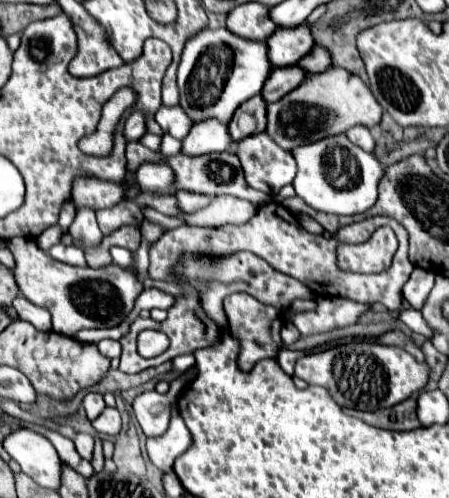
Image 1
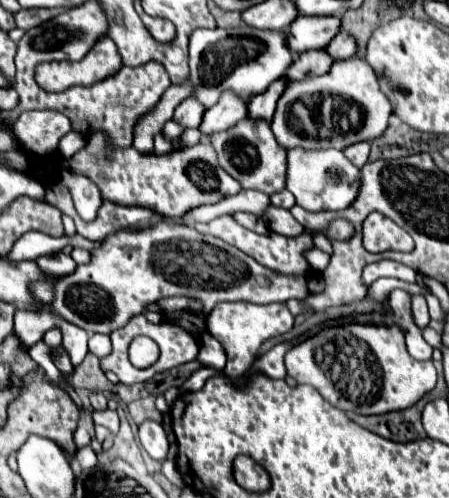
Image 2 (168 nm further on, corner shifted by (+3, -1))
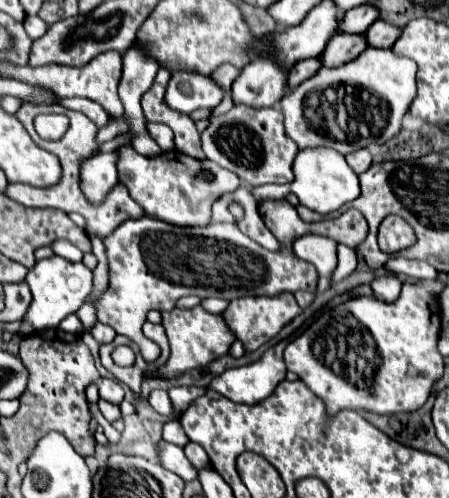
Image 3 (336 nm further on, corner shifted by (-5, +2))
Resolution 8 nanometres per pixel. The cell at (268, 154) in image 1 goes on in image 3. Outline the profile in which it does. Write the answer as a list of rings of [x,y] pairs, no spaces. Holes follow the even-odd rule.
[[[234,104],[230,112],[210,118],[206,130],[200,134],[200,140],[206,158],[234,172],[248,186],[288,184],[294,178],[292,162],[298,154],[298,146],[286,136],[278,108],[252,108]]]

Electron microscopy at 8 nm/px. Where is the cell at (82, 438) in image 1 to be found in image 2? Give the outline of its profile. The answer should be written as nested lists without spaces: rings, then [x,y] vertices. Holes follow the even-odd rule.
[[[90,445],[80,447],[74,457],[78,459],[78,463],[80,463],[82,467],[94,467],[94,465],[96,465],[96,455],[94,455],[94,451],[90,449]]]

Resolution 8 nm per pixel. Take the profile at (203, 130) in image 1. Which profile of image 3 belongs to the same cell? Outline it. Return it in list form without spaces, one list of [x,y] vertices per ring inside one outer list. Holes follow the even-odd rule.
[[[274,54],[254,58],[242,68],[242,74],[232,84],[232,98],[236,104],[248,104],[254,108],[276,106],[288,92],[286,70],[276,62]]]

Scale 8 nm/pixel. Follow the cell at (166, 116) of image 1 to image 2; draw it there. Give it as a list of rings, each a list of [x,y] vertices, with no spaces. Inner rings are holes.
[[[188,97],[176,107],[172,119],[176,123],[180,123],[184,129],[194,129],[200,125],[202,115],[204,115],[204,107],[198,101],[194,101],[192,97]]]

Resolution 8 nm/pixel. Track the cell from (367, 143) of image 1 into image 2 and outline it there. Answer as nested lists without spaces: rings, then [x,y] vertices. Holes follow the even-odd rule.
[[[362,141],[344,149],[344,155],[358,167],[364,167],[364,163],[368,161],[368,153],[370,153],[370,141]]]

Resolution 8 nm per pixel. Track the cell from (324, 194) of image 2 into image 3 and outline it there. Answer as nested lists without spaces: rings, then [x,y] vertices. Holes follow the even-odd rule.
[[[320,146],[320,148],[306,148],[306,150],[300,150],[296,160],[294,160],[294,182],[290,184],[284,184],[284,186],[274,186],[274,184],[266,184],[266,186],[258,186],[258,188],[252,188],[252,194],[258,202],[266,200],[266,198],[286,198],[288,192],[294,192],[298,198],[300,198],[300,204],[308,206],[310,210],[314,212],[320,212],[320,214],[328,214],[328,212],[334,212],[338,210],[342,204],[346,202],[352,202],[358,194],[360,194],[360,186],[358,186],[358,176],[354,174],[354,170],[348,166],[346,158],[332,150],[332,148],[326,148],[326,146]]]

